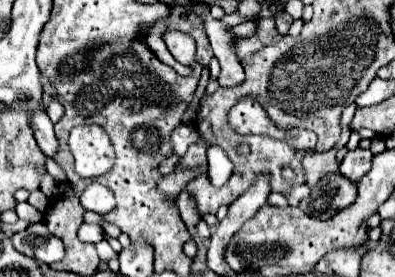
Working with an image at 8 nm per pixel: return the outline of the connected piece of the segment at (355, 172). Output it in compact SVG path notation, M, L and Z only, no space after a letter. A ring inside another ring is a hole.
M354 149L348 151L344 161L340 163L340 173L358 181L362 175L366 175L370 171L370 151L368 149Z

